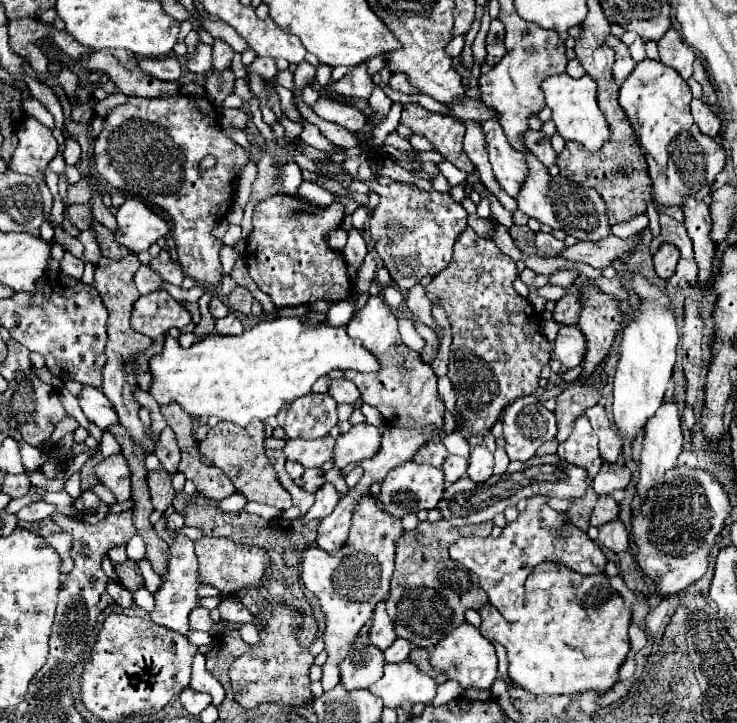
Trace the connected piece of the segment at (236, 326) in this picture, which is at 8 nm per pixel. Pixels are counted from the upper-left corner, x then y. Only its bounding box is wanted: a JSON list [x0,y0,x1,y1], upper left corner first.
[215,314,243,334]

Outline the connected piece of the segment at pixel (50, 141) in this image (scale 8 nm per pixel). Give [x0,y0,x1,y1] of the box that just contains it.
[11,118,57,182]

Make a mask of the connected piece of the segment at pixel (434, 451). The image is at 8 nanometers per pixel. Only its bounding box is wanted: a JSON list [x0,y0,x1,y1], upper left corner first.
[415,442,447,466]

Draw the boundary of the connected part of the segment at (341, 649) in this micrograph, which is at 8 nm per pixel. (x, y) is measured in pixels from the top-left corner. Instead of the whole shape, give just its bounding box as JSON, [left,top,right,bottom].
[303,494,401,692]

